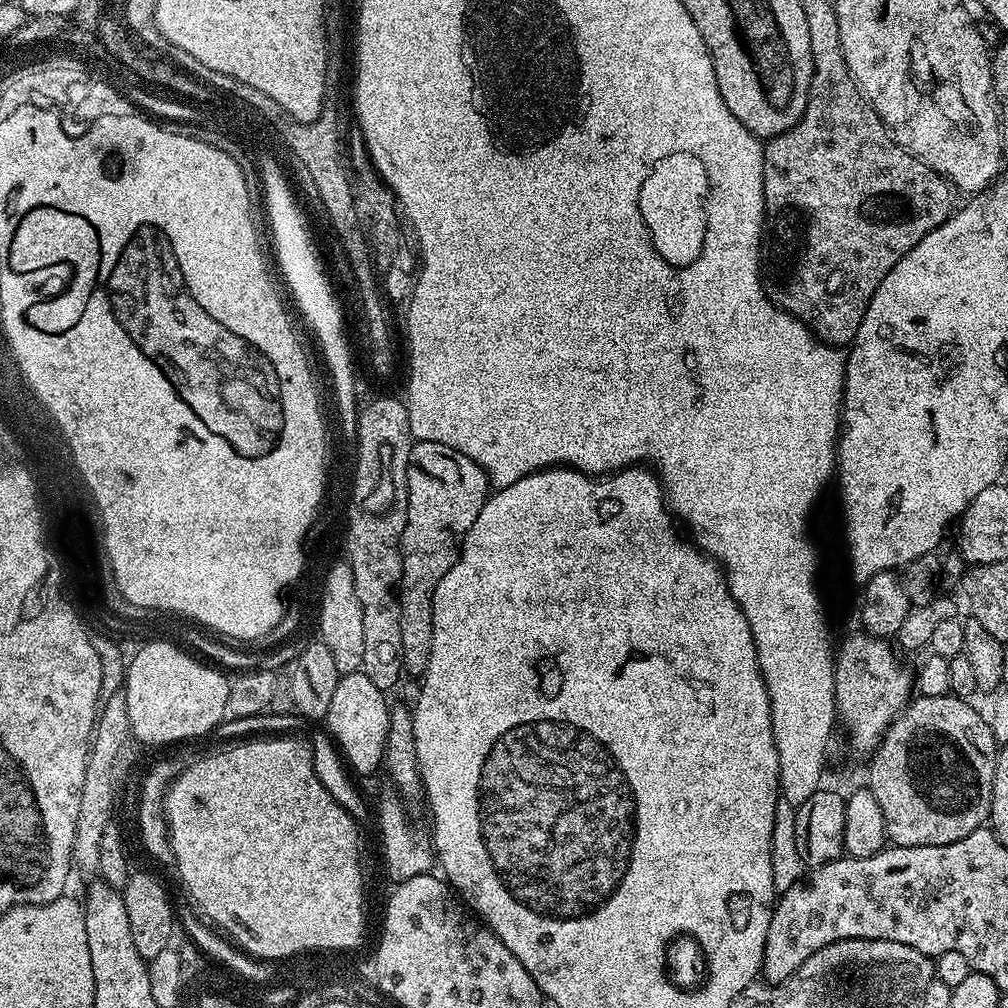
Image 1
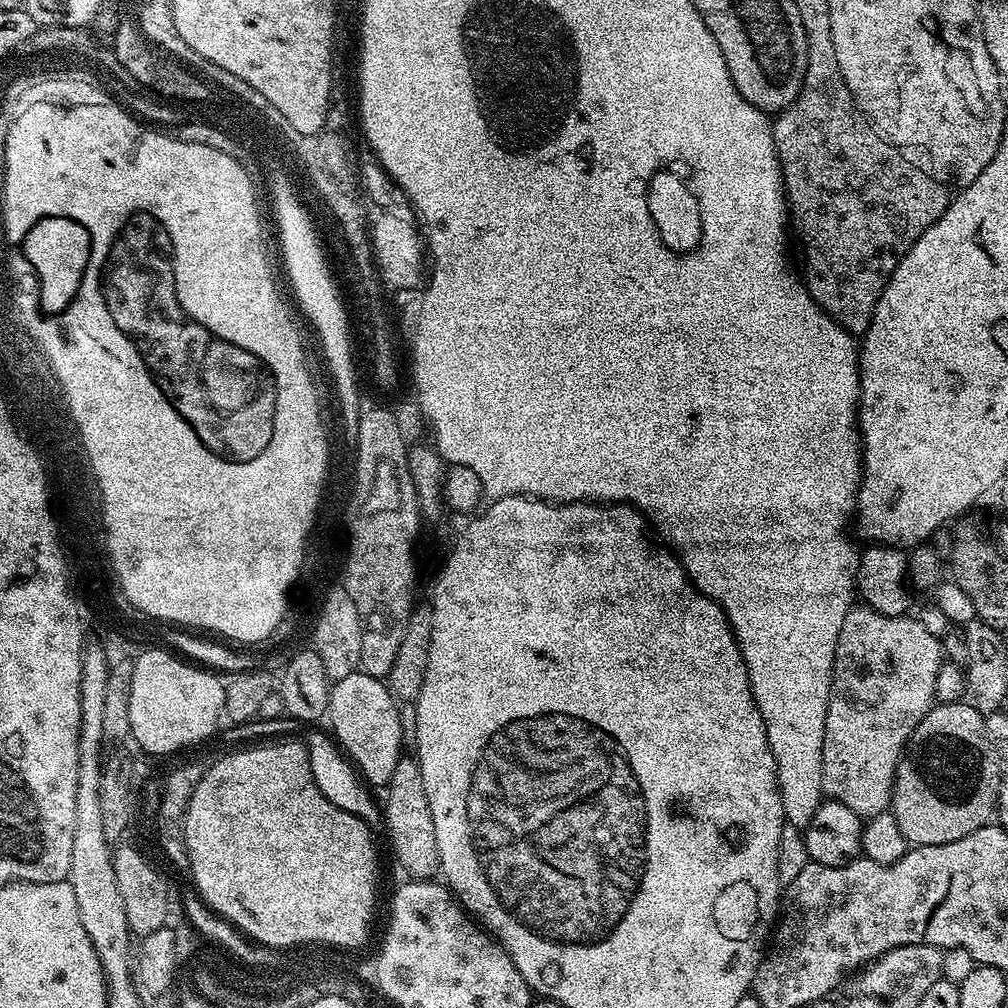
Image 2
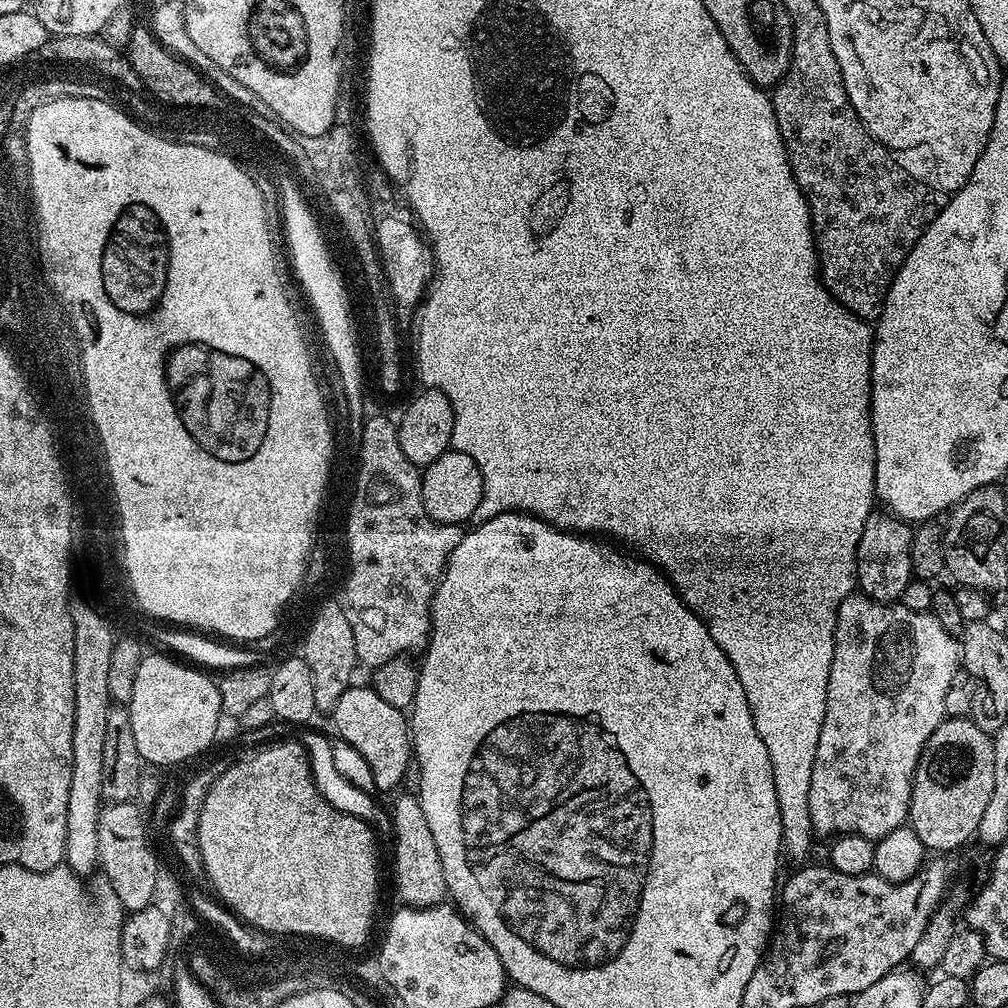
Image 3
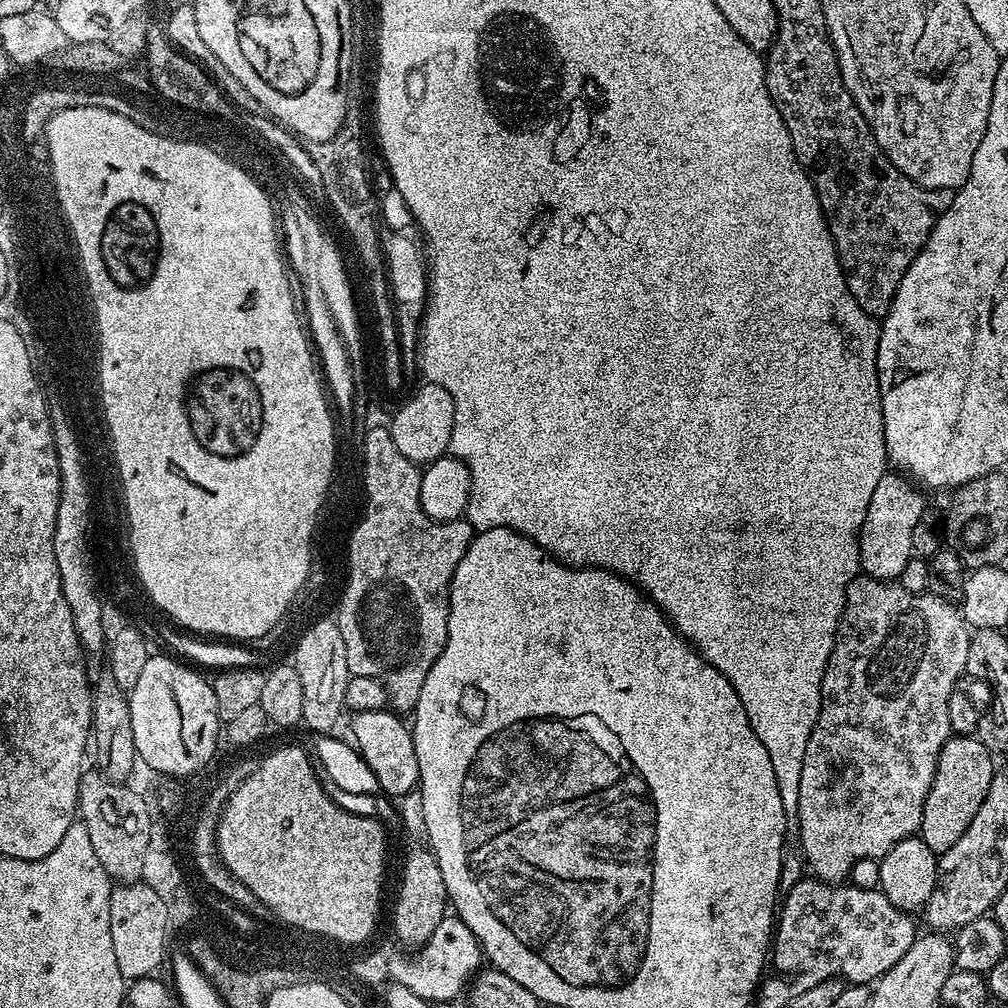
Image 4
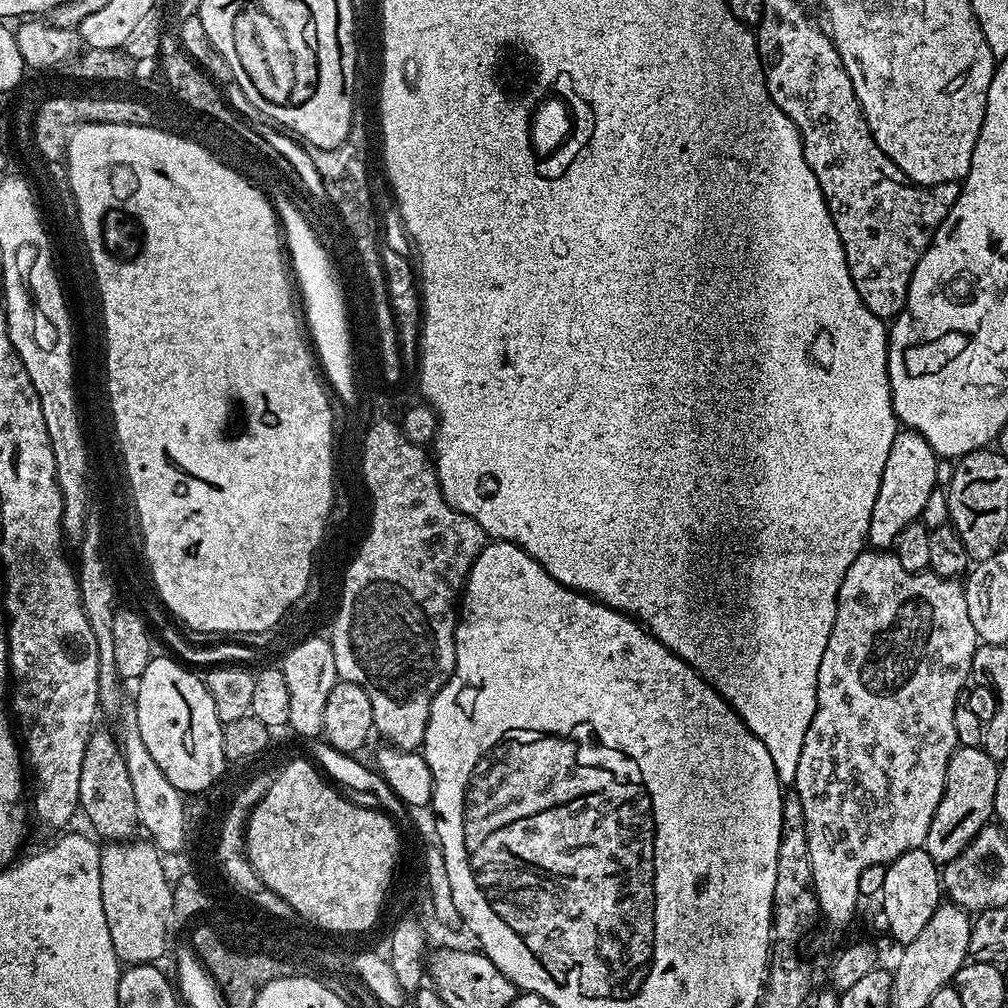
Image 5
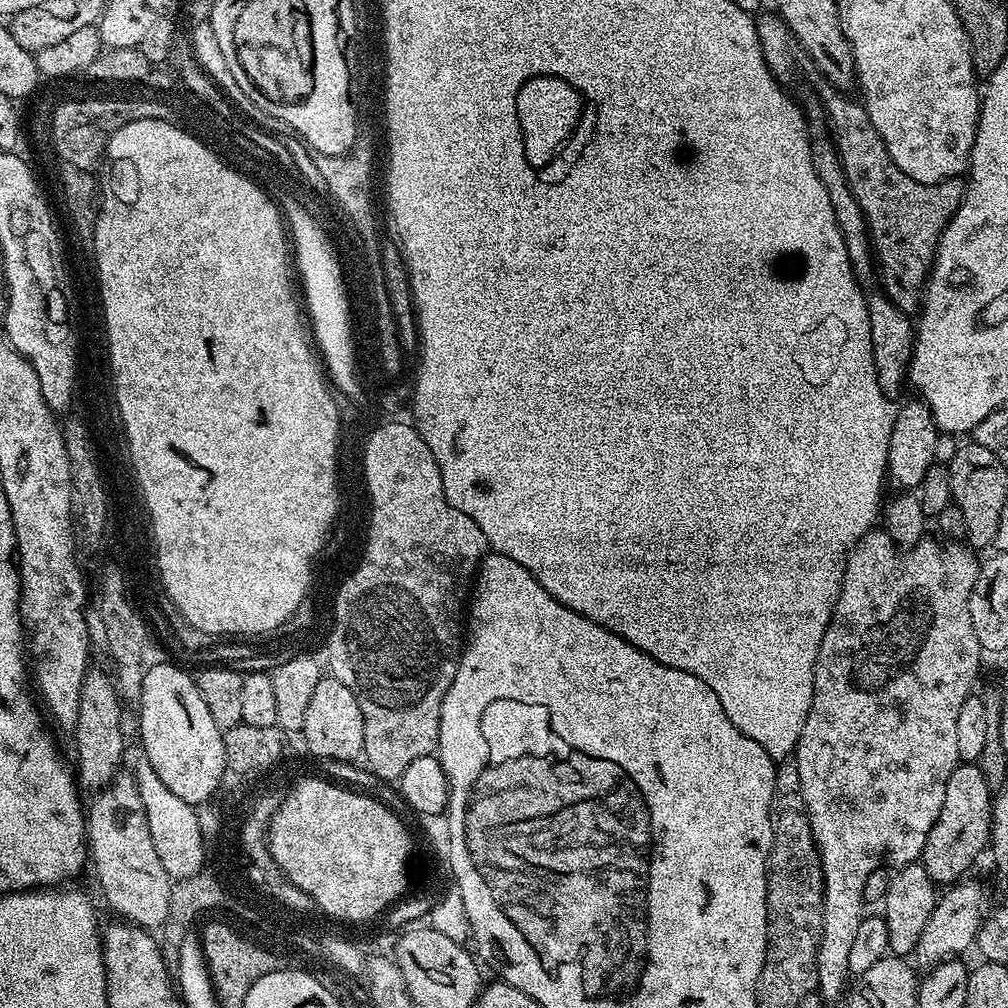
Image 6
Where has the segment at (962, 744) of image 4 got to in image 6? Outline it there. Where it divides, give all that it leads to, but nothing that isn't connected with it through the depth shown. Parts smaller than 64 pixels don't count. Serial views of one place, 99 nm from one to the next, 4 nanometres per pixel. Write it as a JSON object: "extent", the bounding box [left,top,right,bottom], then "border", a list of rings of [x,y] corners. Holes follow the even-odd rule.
{"extent":[922,762,993,886],"border":[[[961,762],[956,765],[954,774],[950,774],[950,782],[946,782],[946,798],[926,838],[922,857],[926,874],[930,874],[937,886],[951,886],[963,881],[968,867],[979,858],[980,851],[989,847],[993,797],[979,763]]]}

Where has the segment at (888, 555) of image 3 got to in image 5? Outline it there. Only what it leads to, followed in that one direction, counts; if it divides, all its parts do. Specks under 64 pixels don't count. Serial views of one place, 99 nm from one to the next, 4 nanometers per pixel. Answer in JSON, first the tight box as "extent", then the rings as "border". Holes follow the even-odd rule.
{"extent":[867,431,937,550],"border":[[[897,431],[890,445],[890,455],[882,469],[882,486],[878,486],[878,498],[874,502],[874,514],[870,514],[867,543],[876,550],[888,550],[896,543],[906,526],[920,520],[930,494],[937,491],[935,450],[926,438],[917,432]]]}

